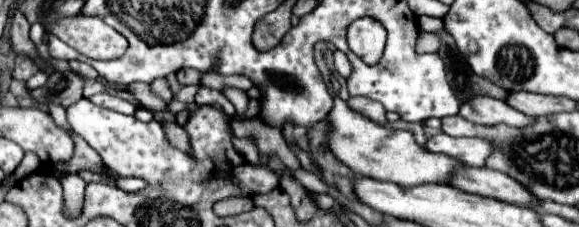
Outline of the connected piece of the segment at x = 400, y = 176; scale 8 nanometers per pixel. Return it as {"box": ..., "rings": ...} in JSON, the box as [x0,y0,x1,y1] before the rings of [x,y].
{"box":[327,99,459,187],"rings":[[[337,99],[335,107],[331,109],[329,129],[327,129],[327,143],[331,145],[333,155],[345,163],[355,175],[365,175],[381,181],[393,181],[401,187],[413,187],[421,183],[449,183],[449,177],[459,161],[451,157],[429,153],[427,149],[415,143],[415,137],[409,131],[393,129],[387,125],[379,125],[361,113],[349,109],[349,105]]]}

